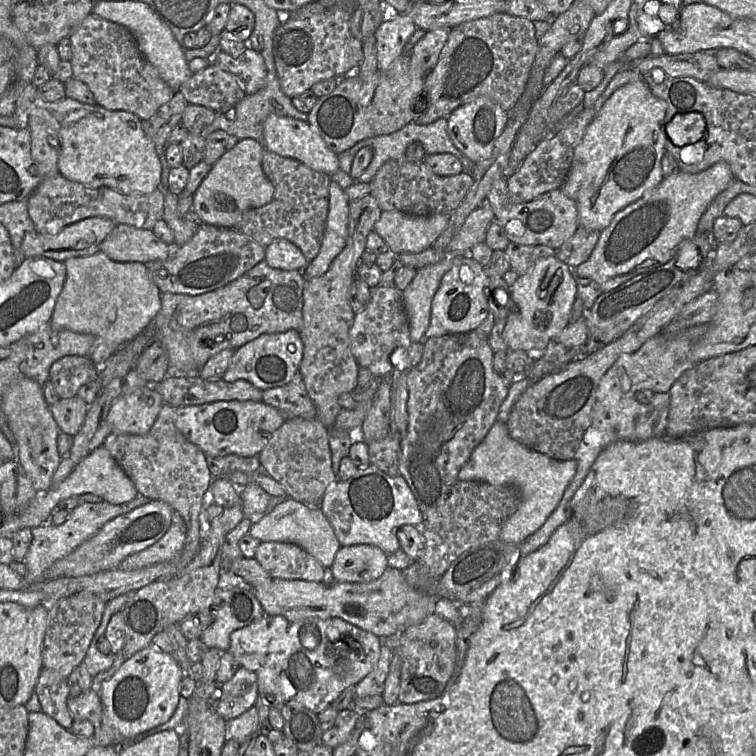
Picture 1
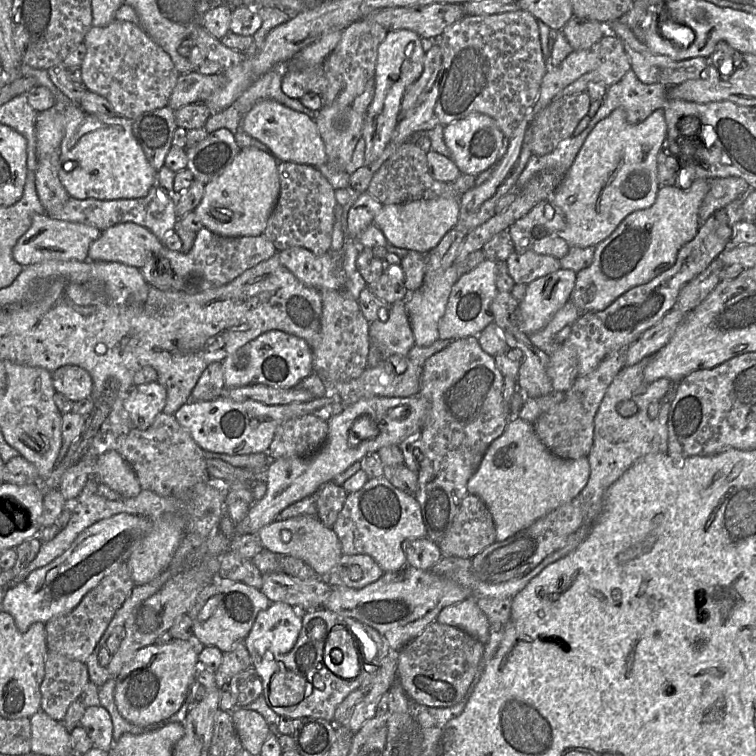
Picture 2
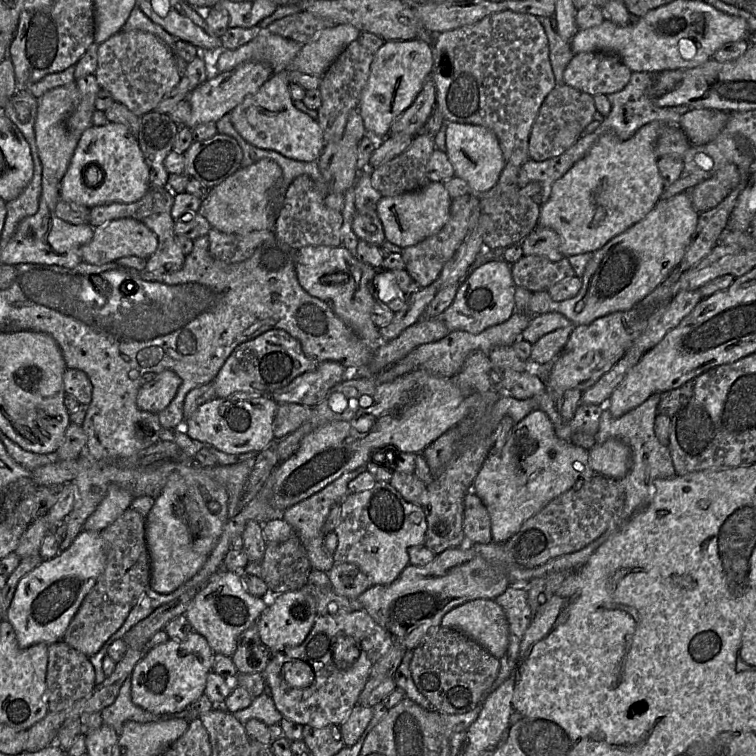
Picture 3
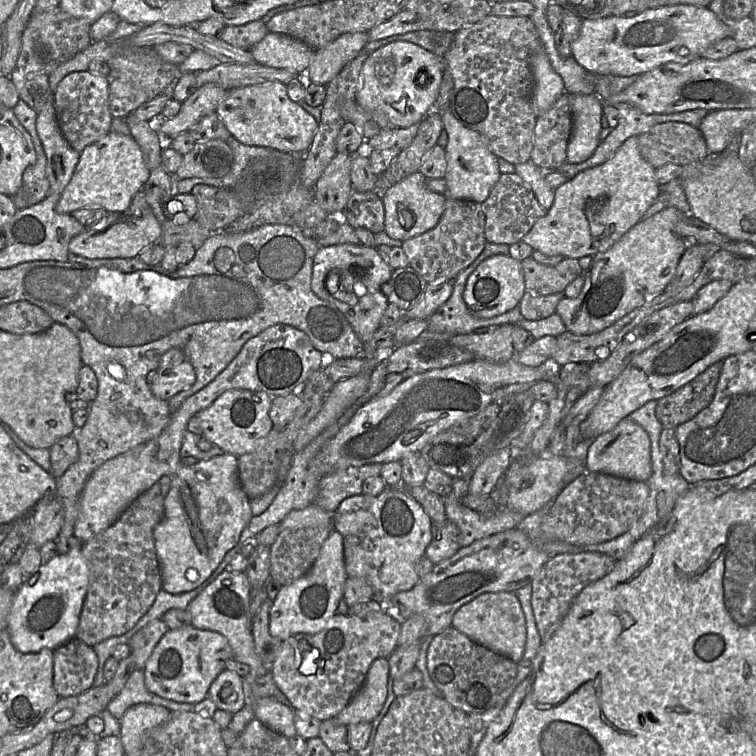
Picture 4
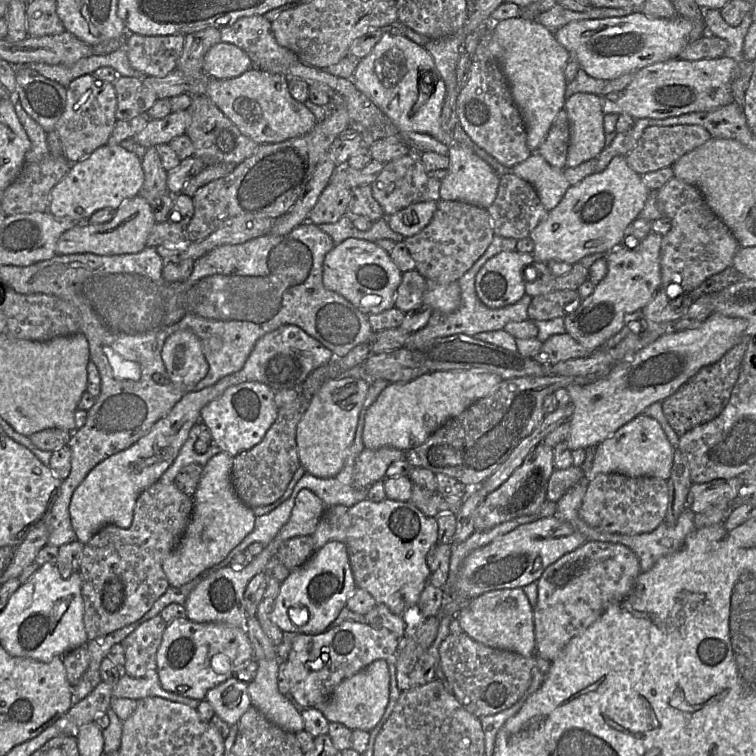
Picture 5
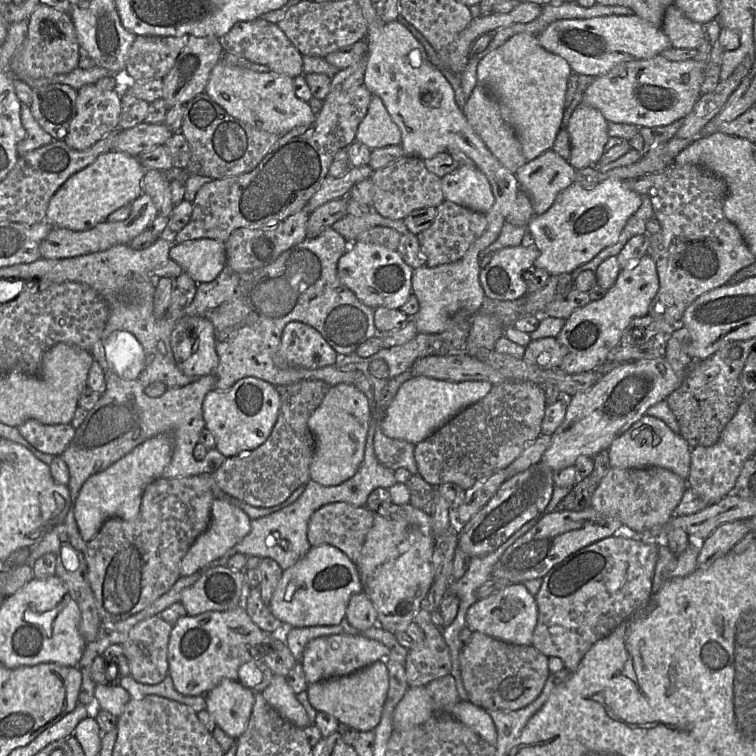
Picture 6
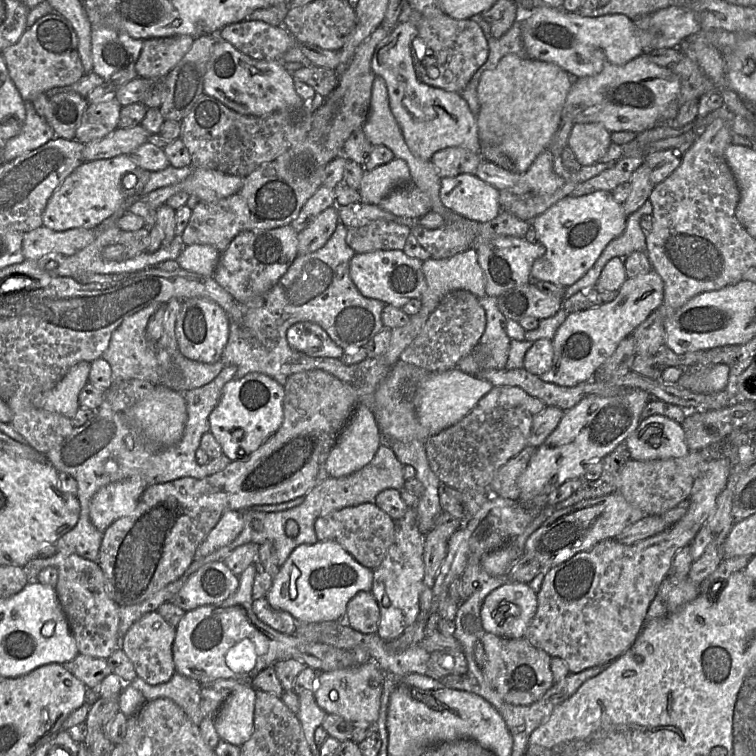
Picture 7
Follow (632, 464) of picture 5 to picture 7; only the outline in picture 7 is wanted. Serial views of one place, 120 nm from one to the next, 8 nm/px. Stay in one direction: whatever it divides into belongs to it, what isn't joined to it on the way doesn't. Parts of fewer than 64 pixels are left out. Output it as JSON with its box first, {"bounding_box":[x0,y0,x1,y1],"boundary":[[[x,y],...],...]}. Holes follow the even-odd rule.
{"bounding_box":[624,414,690,461],"boundary":[[[661,414],[641,420],[624,443],[635,461],[680,458],[690,452],[682,424]]]}

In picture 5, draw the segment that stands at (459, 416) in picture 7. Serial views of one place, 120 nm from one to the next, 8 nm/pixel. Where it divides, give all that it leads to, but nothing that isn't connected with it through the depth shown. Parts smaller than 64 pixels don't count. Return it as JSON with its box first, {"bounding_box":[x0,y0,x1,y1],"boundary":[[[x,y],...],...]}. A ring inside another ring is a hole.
{"bounding_box":[362,370,502,452],"boundary":[[[436,370],[408,382],[389,384],[367,409],[362,442],[365,449],[392,447],[403,452],[422,445],[447,421],[488,396],[502,382],[497,374],[481,370]]]}

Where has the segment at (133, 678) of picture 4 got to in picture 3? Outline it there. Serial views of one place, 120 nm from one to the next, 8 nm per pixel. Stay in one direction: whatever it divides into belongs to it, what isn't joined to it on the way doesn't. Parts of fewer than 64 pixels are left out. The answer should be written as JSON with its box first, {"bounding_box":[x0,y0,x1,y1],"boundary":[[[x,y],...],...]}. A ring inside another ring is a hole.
{"bounding_box":[101,676,169,736],"boundary":[[[131,676],[127,677],[121,686],[116,700],[101,711],[105,724],[112,727],[120,736],[122,728],[127,721],[139,723],[164,721],[169,715],[155,715],[135,705],[131,699]]]}

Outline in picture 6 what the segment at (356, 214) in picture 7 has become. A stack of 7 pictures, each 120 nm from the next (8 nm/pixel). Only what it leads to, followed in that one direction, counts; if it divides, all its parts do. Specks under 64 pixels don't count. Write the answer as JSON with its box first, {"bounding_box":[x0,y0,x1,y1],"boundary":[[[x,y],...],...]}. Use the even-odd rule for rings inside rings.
{"bounding_box":[330,207,410,243],"boundary":[[[374,207],[370,208],[368,214],[361,217],[347,214],[330,227],[342,235],[348,243],[353,243],[360,233],[375,226],[393,228],[401,235],[410,233],[403,220],[392,220],[383,217],[374,209]]]}

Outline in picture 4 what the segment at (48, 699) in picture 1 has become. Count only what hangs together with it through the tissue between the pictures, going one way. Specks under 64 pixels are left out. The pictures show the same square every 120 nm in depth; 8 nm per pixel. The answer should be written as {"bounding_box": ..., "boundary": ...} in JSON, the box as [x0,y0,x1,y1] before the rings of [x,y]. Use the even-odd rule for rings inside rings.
{"bounding_box":[53,638,97,698],"boundary":[[[73,638],[53,650],[53,687],[60,698],[79,695],[91,687],[97,673],[94,649]]]}

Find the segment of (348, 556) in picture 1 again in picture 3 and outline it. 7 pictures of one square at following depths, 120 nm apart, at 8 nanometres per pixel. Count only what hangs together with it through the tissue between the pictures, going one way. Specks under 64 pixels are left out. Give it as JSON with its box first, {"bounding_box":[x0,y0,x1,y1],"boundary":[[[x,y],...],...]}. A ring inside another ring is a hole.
{"bounding_box":[327,563,372,599],"boundary":[[[334,563],[327,575],[334,592],[350,599],[356,599],[372,586],[369,577],[351,563]]]}

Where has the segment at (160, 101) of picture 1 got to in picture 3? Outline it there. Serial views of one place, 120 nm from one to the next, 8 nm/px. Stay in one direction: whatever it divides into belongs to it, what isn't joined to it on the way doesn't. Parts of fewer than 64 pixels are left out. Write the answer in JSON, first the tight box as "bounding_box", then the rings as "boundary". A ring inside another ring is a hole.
{"bounding_box":[94,30,182,117],"boundary":[[[121,30],[98,45],[97,57],[94,76],[100,88],[108,91],[116,102],[126,106],[138,117],[155,110],[182,77],[167,45],[144,31]]]}

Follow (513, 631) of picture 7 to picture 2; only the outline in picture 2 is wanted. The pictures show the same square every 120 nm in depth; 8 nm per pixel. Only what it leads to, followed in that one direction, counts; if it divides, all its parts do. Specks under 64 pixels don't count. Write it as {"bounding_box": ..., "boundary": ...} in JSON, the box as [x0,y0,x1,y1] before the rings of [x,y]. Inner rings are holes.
{"bounding_box":[436,598,490,645],"boundary":[[[474,598],[443,608],[436,621],[464,631],[483,645],[489,640],[490,626],[488,619]]]}

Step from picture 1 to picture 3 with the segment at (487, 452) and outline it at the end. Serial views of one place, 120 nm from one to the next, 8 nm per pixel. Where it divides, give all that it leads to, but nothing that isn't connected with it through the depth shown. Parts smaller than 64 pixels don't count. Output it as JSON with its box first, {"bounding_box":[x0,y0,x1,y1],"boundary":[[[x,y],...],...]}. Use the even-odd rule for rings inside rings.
{"bounding_box":[472,408,593,543],"boundary":[[[535,408],[514,424],[503,448],[491,448],[473,481],[472,492],[481,499],[490,515],[492,541],[503,543],[516,534],[525,521],[539,513],[553,499],[576,488],[578,479],[588,480],[593,474],[589,465],[588,451],[560,439],[548,415],[543,410]]]}

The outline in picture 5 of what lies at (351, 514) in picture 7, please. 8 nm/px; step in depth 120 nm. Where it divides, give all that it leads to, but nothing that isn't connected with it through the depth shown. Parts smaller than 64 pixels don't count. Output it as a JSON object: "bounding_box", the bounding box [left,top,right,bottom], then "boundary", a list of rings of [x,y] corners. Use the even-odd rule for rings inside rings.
{"bounding_box":[312,505,351,551],"boundary":[[[344,505],[327,508],[312,534],[316,551],[331,541],[346,543],[347,531],[351,524],[348,510],[349,507]]]}

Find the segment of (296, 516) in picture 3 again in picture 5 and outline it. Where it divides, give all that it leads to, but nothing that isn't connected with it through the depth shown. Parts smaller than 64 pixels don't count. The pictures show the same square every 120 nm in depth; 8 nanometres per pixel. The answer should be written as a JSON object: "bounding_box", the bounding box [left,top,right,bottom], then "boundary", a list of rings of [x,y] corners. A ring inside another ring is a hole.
{"bounding_box":[353,448,406,489],"boundary":[[[392,448],[364,449],[356,457],[353,470],[353,487],[369,489],[376,482],[385,479],[386,471],[395,461],[406,458],[406,452]]]}

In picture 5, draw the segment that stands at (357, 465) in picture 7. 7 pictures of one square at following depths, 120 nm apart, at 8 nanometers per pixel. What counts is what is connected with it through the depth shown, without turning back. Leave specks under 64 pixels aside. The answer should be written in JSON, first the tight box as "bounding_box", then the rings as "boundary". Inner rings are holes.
{"bounding_box":[296,377,370,478],"boundary":[[[353,377],[327,380],[309,401],[309,406],[297,426],[296,441],[299,460],[306,472],[318,478],[339,474],[351,455],[360,412],[370,384]]]}

